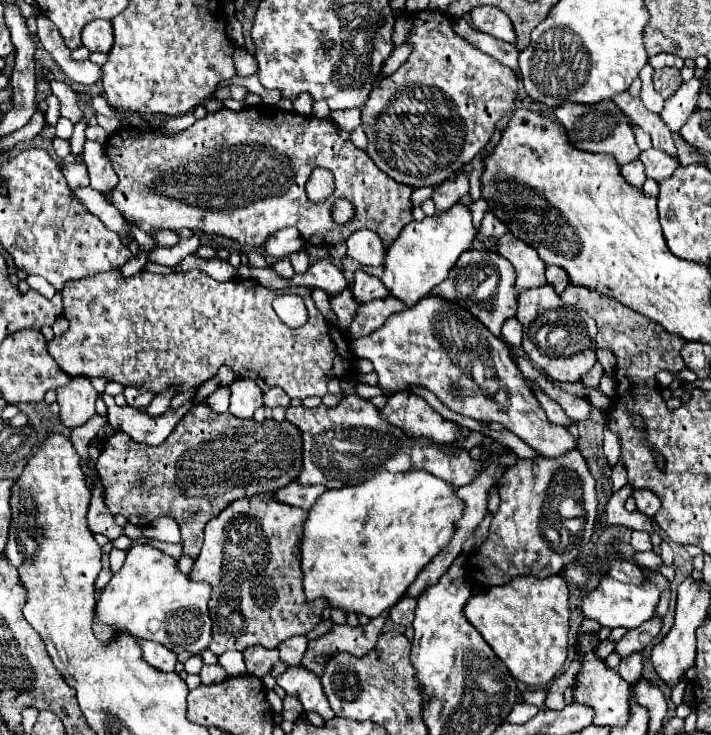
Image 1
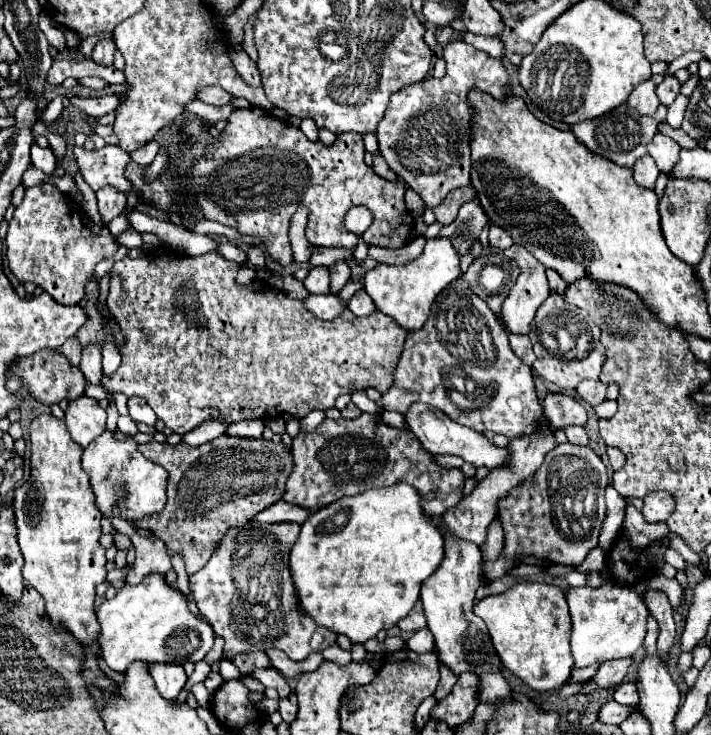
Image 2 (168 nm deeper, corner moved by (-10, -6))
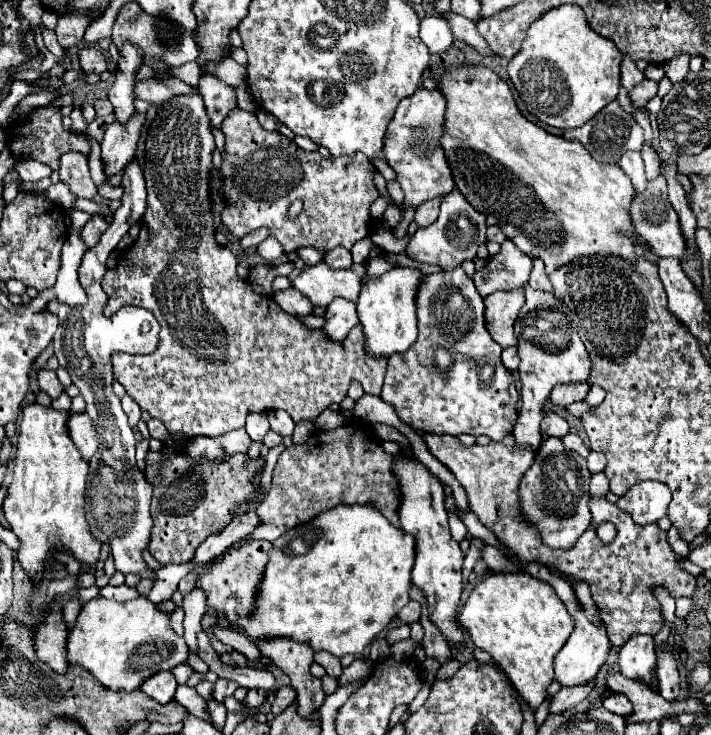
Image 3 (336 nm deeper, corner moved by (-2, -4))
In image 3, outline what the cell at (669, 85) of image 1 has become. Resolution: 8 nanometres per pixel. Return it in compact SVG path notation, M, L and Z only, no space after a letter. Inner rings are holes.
M643 80L641 84L637 84L631 92L629 92L629 98L631 98L631 104L637 106L637 108L643 108L647 104L649 98L653 98L657 94L657 82L655 80Z

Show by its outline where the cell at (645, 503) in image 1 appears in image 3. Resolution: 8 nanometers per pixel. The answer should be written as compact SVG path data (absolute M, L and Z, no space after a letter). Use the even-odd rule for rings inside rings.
M639 482L617 500L617 506L627 512L635 524L653 524L667 514L671 492L661 482Z

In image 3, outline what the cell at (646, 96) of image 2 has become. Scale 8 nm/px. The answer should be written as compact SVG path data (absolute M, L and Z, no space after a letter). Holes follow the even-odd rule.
M623 54L623 64L621 64L621 84L623 84L627 90L631 90L631 88L635 88L635 84L639 84L641 80L645 80L643 72L637 70L635 62L633 62L627 54Z

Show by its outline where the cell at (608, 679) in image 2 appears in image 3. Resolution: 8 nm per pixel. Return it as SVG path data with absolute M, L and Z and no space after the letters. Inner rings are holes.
M589 682L587 686L573 686L573 688L561 688L555 696L551 696L549 702L549 714L563 714L565 710L569 710L571 706L583 702L591 690L593 690L595 682Z

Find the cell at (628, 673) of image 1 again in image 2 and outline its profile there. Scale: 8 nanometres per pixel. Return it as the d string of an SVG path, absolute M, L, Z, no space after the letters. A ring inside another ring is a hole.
M623 682L623 684L619 684L619 688L615 690L613 698L615 698L619 704L635 706L635 704L639 702L639 692L637 692L635 682Z

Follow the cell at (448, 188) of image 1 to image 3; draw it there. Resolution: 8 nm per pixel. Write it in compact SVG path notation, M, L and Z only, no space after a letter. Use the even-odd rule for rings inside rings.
M441 198L427 200L427 202L419 204L419 208L415 208L415 222L417 222L417 226L433 224L437 220L437 214L439 214L439 204L441 204Z

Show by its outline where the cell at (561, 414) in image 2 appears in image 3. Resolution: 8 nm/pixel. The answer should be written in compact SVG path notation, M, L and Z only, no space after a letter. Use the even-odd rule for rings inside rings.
M549 414L541 422L541 434L545 434L545 436L563 438L567 432L569 432L569 424L563 418L559 418L557 414Z

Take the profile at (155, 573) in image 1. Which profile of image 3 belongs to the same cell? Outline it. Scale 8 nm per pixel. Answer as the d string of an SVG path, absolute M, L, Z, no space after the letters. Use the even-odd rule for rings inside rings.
M145 596L127 602L115 602L107 598L89 600L81 606L75 626L67 636L67 662L85 668L99 684L103 684L103 688L111 688L113 692L137 690L149 676L161 670L173 670L175 666L187 662L187 652L189 650L185 640L169 628L169 616L155 610L155 604L149 602Z

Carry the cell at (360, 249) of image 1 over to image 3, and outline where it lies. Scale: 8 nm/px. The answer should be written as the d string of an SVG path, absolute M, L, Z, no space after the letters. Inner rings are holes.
M451 190L441 200L439 218L431 226L417 228L417 232L411 236L411 242L407 244L407 254L417 262L435 264L447 272L461 266L465 260L473 260L477 256L477 248L487 242L485 228L485 216L477 212L459 190Z

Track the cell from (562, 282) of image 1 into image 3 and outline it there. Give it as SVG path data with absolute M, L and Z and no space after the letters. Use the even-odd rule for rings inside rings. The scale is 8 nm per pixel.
M533 260L533 270L531 270L531 278L529 278L529 286L535 288L535 290L545 290L545 292L551 292L551 282L545 274L545 268L543 268L543 262L541 260Z

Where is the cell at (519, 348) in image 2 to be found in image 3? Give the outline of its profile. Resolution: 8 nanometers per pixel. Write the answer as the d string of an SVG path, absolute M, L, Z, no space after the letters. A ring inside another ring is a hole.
M505 348L501 354L501 362L503 366L507 366L511 372L517 370L519 366L519 356L517 356L517 348Z

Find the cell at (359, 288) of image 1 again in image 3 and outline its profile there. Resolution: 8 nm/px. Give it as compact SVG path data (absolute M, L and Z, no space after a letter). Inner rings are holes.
M343 298L333 300L327 306L323 318L325 318L325 324L323 324L321 332L325 334L327 340L331 340L335 344L341 344L347 338L349 330L359 324L355 304L349 300L343 300Z

